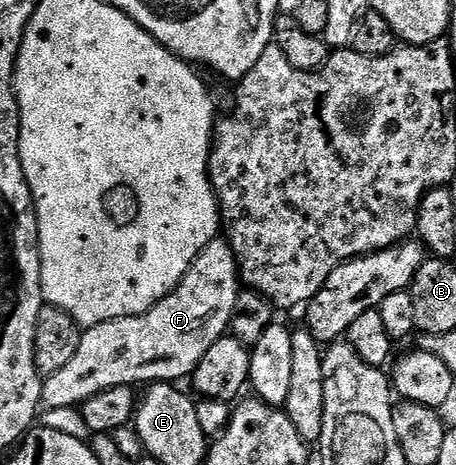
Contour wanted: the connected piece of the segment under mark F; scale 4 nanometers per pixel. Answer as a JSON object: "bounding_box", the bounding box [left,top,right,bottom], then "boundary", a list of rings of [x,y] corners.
{"bounding_box":[42,237,240,410],"boundary":[[[225,237],[212,239],[196,256],[196,260],[188,268],[184,280],[164,300],[160,300],[148,312],[140,316],[128,316],[108,320],[104,324],[89,327],[80,340],[80,348],[76,348],[76,356],[60,368],[60,372],[49,375],[42,384],[42,400],[54,410],[66,410],[69,406],[81,407],[83,402],[92,396],[117,386],[137,387],[138,382],[153,384],[156,382],[177,383],[177,378],[189,379],[194,373],[196,364],[229,331],[230,322],[234,319],[236,300],[240,293],[238,277],[238,260]]]}

